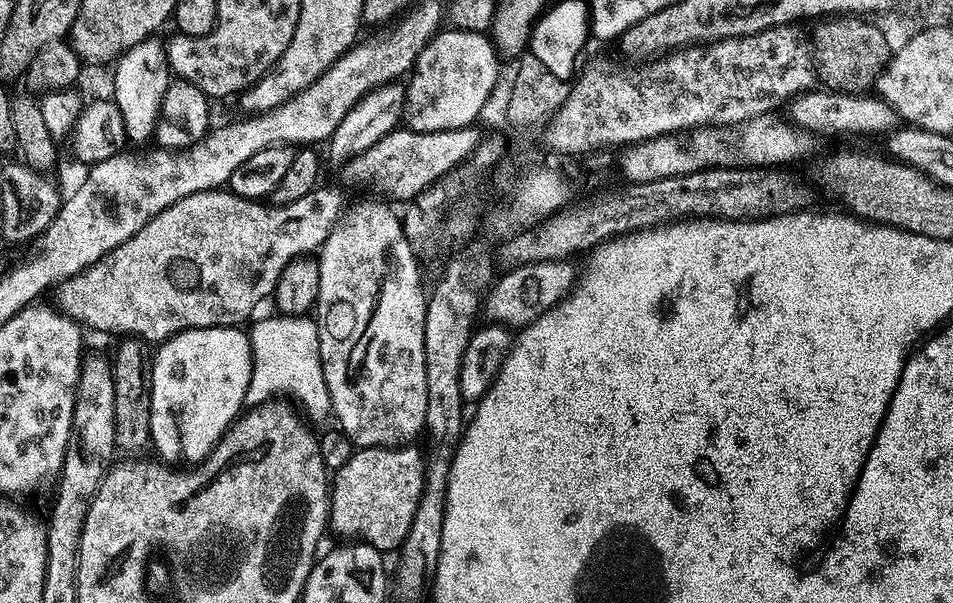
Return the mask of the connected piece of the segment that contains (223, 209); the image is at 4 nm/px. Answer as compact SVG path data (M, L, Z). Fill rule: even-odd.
M326 184L317 186L297 202L285 205L273 205L221 189L175 199L130 239L107 252L89 268L63 280L66 288L58 288L59 311L68 308L64 315L86 328L157 342L186 329L215 327L218 313L244 318L255 310L262 298L267 294L269 297L277 278L291 260L323 247L343 210L341 192ZM255 273L260 273L260 280L254 281ZM179 289L192 291L194 295L177 294ZM152 296L156 300L171 300L179 310L145 310Z

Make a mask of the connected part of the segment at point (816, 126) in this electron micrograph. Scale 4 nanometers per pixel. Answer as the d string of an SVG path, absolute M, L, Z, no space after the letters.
M828 89L801 93L789 107L791 121L807 133L834 136L836 134L888 134L899 127L901 118L893 108L878 96L848 94Z

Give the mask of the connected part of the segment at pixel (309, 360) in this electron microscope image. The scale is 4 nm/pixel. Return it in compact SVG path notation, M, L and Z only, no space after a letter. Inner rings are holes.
M275 314L272 318L258 321L248 335L252 348L255 371L269 372L273 384L282 392L293 396L302 403L307 414L320 418L329 415L332 399L326 386L320 336L314 321L308 316L285 316Z

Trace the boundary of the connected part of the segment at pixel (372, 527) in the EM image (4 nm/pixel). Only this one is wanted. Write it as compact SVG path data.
M379 446L380 448L364 448L353 451L350 462L346 466L335 469L334 479L330 484L330 524L337 528L344 538L359 538L365 544L379 550L381 554L399 549L408 531L412 528L412 520L416 516L416 508L420 504L420 495L424 493L425 457L420 456L416 448L403 446Z

